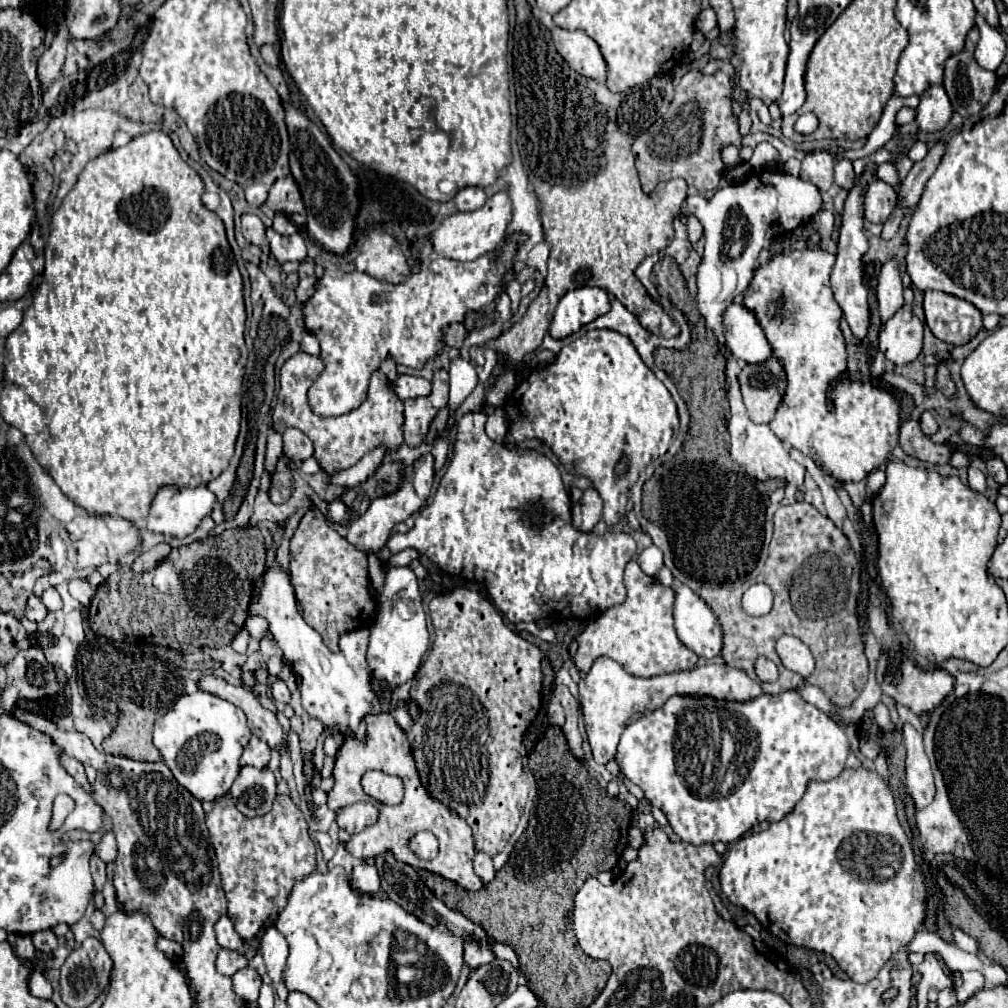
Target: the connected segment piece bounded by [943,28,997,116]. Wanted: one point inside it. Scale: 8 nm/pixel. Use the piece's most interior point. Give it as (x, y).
(969, 86)

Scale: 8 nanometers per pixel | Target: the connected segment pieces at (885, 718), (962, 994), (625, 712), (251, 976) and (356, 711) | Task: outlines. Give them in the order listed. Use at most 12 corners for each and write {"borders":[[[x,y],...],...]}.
{"borders":[[[885,704],[875,706],[875,720],[883,732],[891,732],[891,716]],[[965,972],[955,988],[959,1002],[965,1002],[983,986],[981,972]],[[597,658],[579,704],[597,764],[629,720],[673,694],[745,702],[761,686],[727,664],[639,678]],[[249,966],[235,972],[233,992],[245,1002],[259,998],[261,976]],[[269,566],[249,606],[299,678],[303,708],[365,736],[381,712],[365,660],[370,632],[339,652],[303,620],[291,574]]]}

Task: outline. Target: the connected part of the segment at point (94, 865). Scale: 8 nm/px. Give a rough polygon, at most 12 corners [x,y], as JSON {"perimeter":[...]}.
{"perimeter":[[91,856],[91,874],[95,886],[105,884],[105,862]]}

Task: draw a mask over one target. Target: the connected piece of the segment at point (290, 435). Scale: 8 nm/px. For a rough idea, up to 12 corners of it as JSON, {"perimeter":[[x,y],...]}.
{"perimeter":[[285,428],[283,454],[293,462],[313,456],[313,444],[305,432]]}

